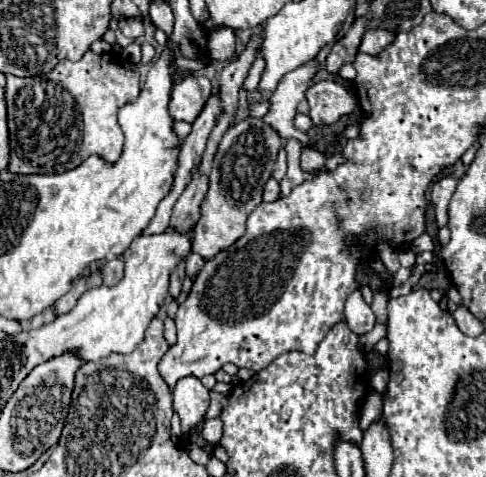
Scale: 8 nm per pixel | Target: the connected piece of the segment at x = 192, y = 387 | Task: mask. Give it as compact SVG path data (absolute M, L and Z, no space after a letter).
M187 376L181 378L173 388L173 410L181 418L181 432L187 434L197 426L209 408L209 390L201 384L199 378Z

